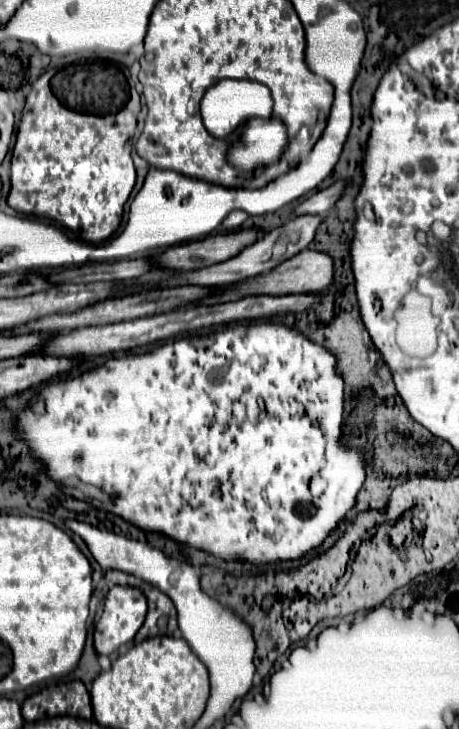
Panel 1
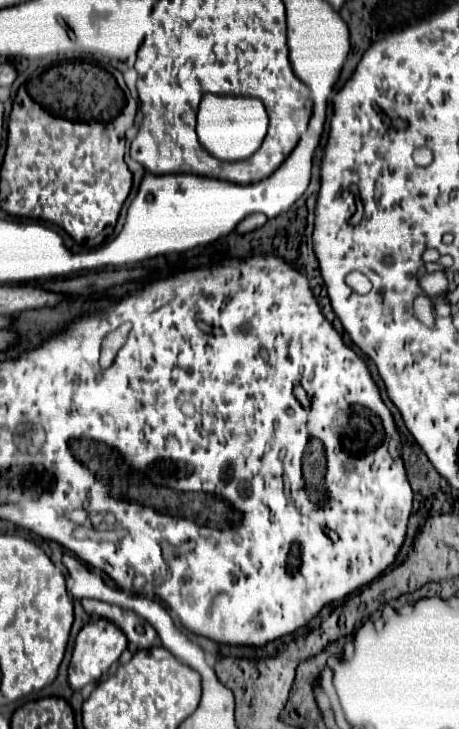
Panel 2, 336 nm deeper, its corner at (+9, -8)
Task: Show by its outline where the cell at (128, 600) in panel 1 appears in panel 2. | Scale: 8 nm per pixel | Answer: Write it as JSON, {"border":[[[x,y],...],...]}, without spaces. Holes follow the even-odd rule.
{"border":[[[93,619],[89,625],[85,625],[77,639],[75,639],[75,647],[73,647],[73,657],[71,657],[71,663],[69,663],[69,687],[73,691],[79,691],[81,687],[89,685],[89,683],[95,683],[99,681],[109,669],[111,665],[117,663],[119,655],[127,649],[127,639],[125,635],[119,631],[119,627],[115,627],[111,621],[107,619]]]}

